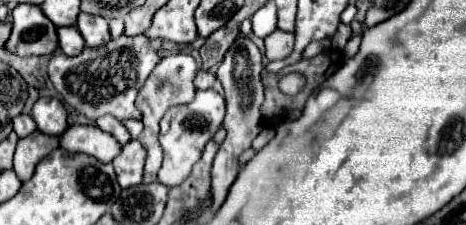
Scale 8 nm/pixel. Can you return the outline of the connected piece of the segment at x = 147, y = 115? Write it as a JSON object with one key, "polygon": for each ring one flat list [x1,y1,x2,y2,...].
{"polygon":[[175,54,175,56,167,56,163,58,155,70,149,74,149,78,145,80,143,88,139,90,139,96,135,100,135,106,137,110,141,112,141,120,143,120,143,132,139,134,139,142,145,146,147,150,147,162,145,162,145,174,143,174,143,182,153,182,155,180,155,174,157,170,161,168,161,146,159,146,159,122,163,118,163,114,175,106,175,104,185,104,185,102,191,102,193,96,195,96,195,84,193,84,193,78,197,76,199,68,197,68,197,62,193,56,189,54]]}

